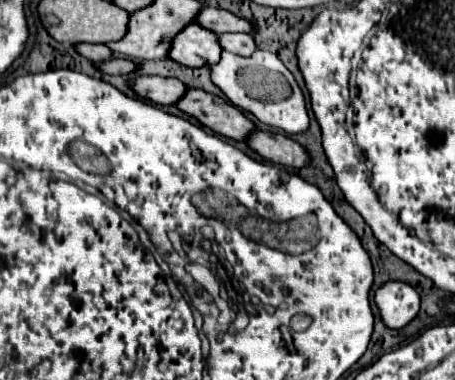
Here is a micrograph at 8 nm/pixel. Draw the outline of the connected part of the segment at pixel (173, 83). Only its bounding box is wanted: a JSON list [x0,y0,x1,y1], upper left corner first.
[131,75,187,105]

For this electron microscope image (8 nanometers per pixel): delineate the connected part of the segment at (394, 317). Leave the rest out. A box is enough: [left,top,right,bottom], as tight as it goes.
[375,281,419,329]

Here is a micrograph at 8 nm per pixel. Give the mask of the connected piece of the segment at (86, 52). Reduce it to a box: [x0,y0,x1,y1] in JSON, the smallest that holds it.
[75,43,111,63]

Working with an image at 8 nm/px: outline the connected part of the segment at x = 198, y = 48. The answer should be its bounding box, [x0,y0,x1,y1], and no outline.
[169,23,221,67]

